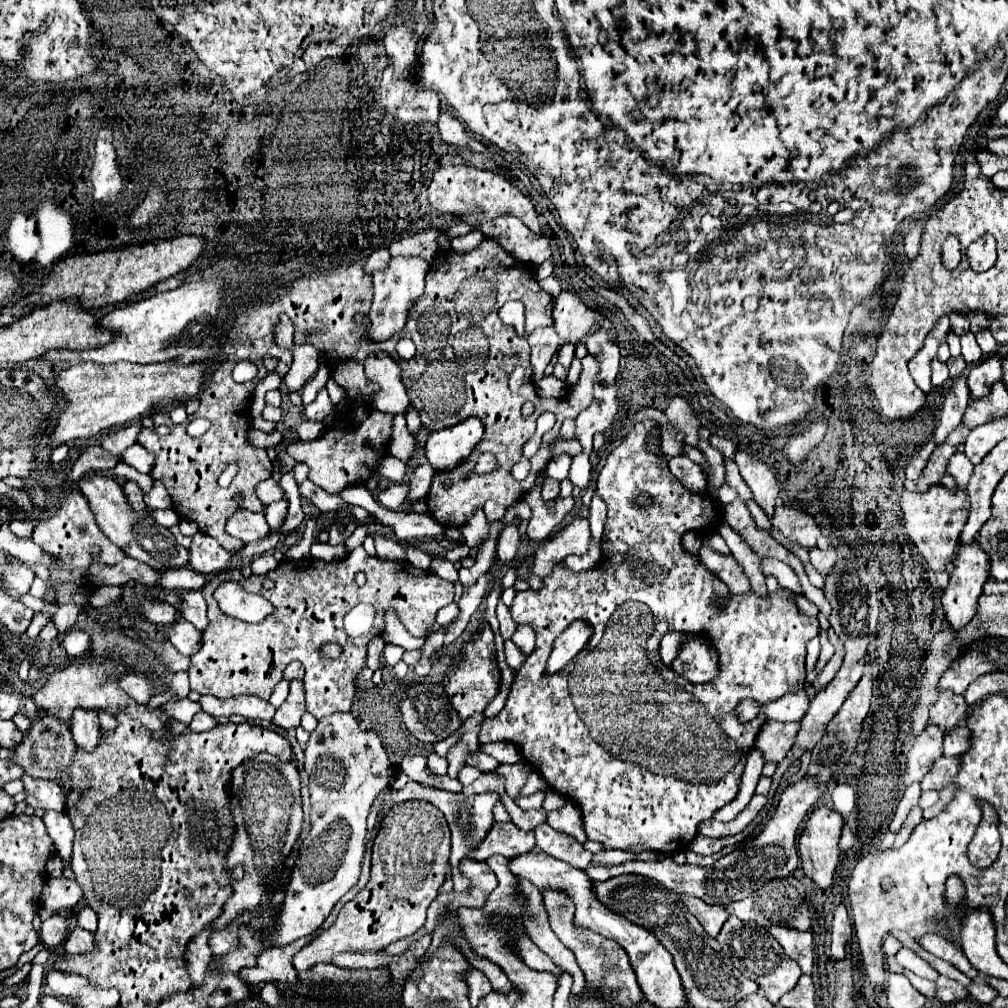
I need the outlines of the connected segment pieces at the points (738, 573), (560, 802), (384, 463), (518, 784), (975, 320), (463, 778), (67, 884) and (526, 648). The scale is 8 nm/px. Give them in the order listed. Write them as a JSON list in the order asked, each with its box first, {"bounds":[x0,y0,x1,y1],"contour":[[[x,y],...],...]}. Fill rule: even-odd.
[{"bounds":[699,544,751,594],"contour":[[[703,544],[699,550],[699,560],[709,572],[719,576],[729,586],[731,594],[745,594],[751,588],[749,578],[745,576],[741,564],[733,556],[719,554],[713,548],[709,548],[707,544]]]},{"bounds":[542,789,566,812],"contour":[[[549,789],[546,791],[542,808],[547,812],[555,811],[563,807],[566,801],[566,798],[563,798],[558,792]]]},{"bounds":[377,454,407,482],"contour":[[[385,454],[383,460],[377,464],[377,474],[389,478],[391,482],[403,482],[407,474],[407,464],[391,454]]]},{"bounds":[491,762,531,798],"contour":[[[517,762],[517,764],[499,764],[497,770],[493,770],[491,774],[503,776],[505,792],[511,798],[515,798],[515,796],[519,796],[523,782],[527,780],[527,772],[531,772],[531,766],[527,762]]]},{"bounds":[969,312,991,333],"contour":[[[971,312],[969,314],[970,331],[977,333],[981,329],[987,329],[990,326],[991,318],[984,313]]]},{"bounds":[459,766,481,786],"contour":[[[463,766],[461,772],[459,772],[459,782],[461,782],[463,786],[469,786],[469,784],[475,782],[479,776],[481,776],[481,770],[471,768],[471,766]]]},{"bounds":[41,876,83,912],"contour":[[[65,876],[61,878],[49,878],[41,892],[41,906],[49,908],[53,912],[75,908],[81,900],[83,892],[75,880],[69,880]]]},{"bounds":[511,625,535,656],"contour":[[[518,625],[511,640],[519,646],[519,650],[526,656],[530,655],[532,649],[535,648],[535,632],[530,626]]]}]

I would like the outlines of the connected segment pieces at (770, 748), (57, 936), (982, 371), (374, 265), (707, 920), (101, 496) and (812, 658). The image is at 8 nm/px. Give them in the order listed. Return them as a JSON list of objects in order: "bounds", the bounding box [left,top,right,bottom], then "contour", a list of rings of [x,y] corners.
[{"bounds":[754,720,797,762],"contour":[[[767,720],[756,738],[754,748],[763,752],[765,762],[781,762],[791,750],[797,732],[797,722]]]},{"bounds":[39,914,69,948],"contour":[[[53,914],[53,916],[49,916],[47,920],[43,920],[41,930],[39,930],[39,938],[41,938],[41,942],[45,944],[45,948],[59,946],[59,944],[63,942],[67,930],[69,930],[67,918],[63,918],[61,914]]]},{"bounds":[967,354,1001,398],"contour":[[[999,354],[991,356],[989,360],[977,364],[975,368],[969,370],[967,384],[969,384],[971,396],[973,396],[973,398],[983,398],[983,396],[987,396],[991,384],[997,382],[997,380],[1001,380],[1001,356],[999,356]]]},{"bounds":[365,248,391,274],"contour":[[[387,248],[375,250],[375,252],[369,256],[369,260],[365,262],[365,270],[371,274],[373,270],[385,268],[385,266],[387,266],[387,262],[389,262],[389,258],[391,258],[391,254],[389,254],[389,250],[387,250]]]},{"bounds":[681,896,729,938],"contour":[[[681,896],[681,900],[687,906],[687,910],[701,922],[701,926],[705,928],[705,932],[711,934],[713,938],[719,934],[723,922],[729,918],[729,914],[727,914],[727,910],[723,906],[709,906],[703,900],[683,898],[683,896]]]},{"bounds":[79,472,189,572],"contour":[[[95,472],[85,474],[79,480],[79,490],[87,498],[89,508],[95,514],[95,522],[101,528],[101,532],[115,546],[119,546],[127,556],[149,564],[157,572],[161,572],[163,568],[181,568],[187,564],[189,552],[183,546],[179,546],[175,542],[173,534],[167,528],[163,528],[161,524],[157,524],[151,518],[151,514],[147,514],[147,512],[139,514],[137,510],[131,508],[131,504],[127,502],[127,498],[123,494],[123,484],[115,476],[95,474]]]},{"bounds":[805,638,819,668],"contour":[[[813,638],[813,640],[807,644],[807,662],[805,662],[805,666],[807,666],[807,668],[815,668],[817,658],[819,658],[819,638]]]}]

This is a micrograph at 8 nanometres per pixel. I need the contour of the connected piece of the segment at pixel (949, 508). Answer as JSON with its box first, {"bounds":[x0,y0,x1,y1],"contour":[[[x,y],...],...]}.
{"bounds":[901,484,967,572],"contour":[[[935,484],[927,492],[919,494],[905,488],[901,494],[901,510],[907,534],[917,546],[919,554],[927,560],[933,572],[945,572],[955,558],[959,530],[963,530],[963,522],[967,522],[967,490],[949,490],[943,484]]]}

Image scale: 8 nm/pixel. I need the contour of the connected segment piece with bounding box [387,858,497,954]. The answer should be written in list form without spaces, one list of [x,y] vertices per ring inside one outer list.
[[[465,858],[461,864],[473,864],[473,870],[469,868],[463,868],[461,870],[469,876],[471,880],[471,892],[467,894],[457,894],[457,892],[451,892],[451,894],[439,893],[438,896],[431,902],[429,906],[429,912],[427,912],[427,924],[415,932],[413,936],[409,938],[403,938],[399,942],[393,942],[387,946],[387,952],[389,954],[401,954],[409,944],[413,944],[417,938],[421,938],[423,934],[427,932],[433,932],[435,928],[435,922],[437,922],[437,914],[440,914],[447,906],[450,910],[456,910],[459,906],[469,906],[469,908],[483,908],[489,894],[495,890],[497,886],[497,878],[495,874],[491,872],[491,868],[485,866],[485,862],[477,862],[477,860],[471,860],[471,858]]]

